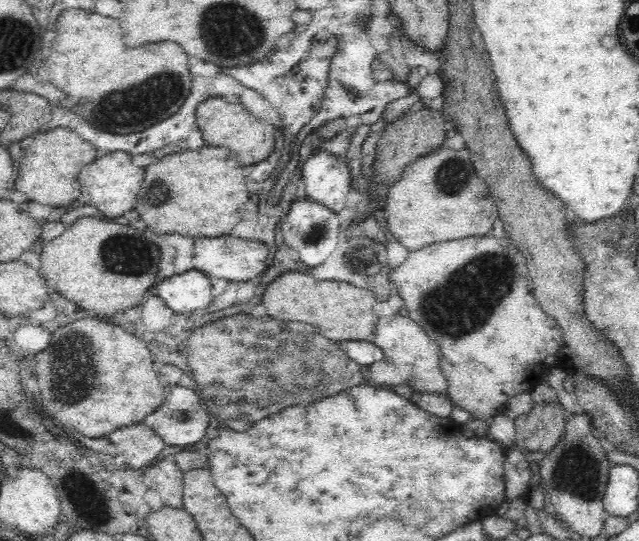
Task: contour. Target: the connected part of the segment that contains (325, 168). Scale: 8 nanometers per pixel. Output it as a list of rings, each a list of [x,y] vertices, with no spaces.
[[[323,148],[311,154],[302,165],[307,197],[325,205],[333,212],[339,212],[346,205],[350,192],[351,169],[344,157],[331,155]]]

